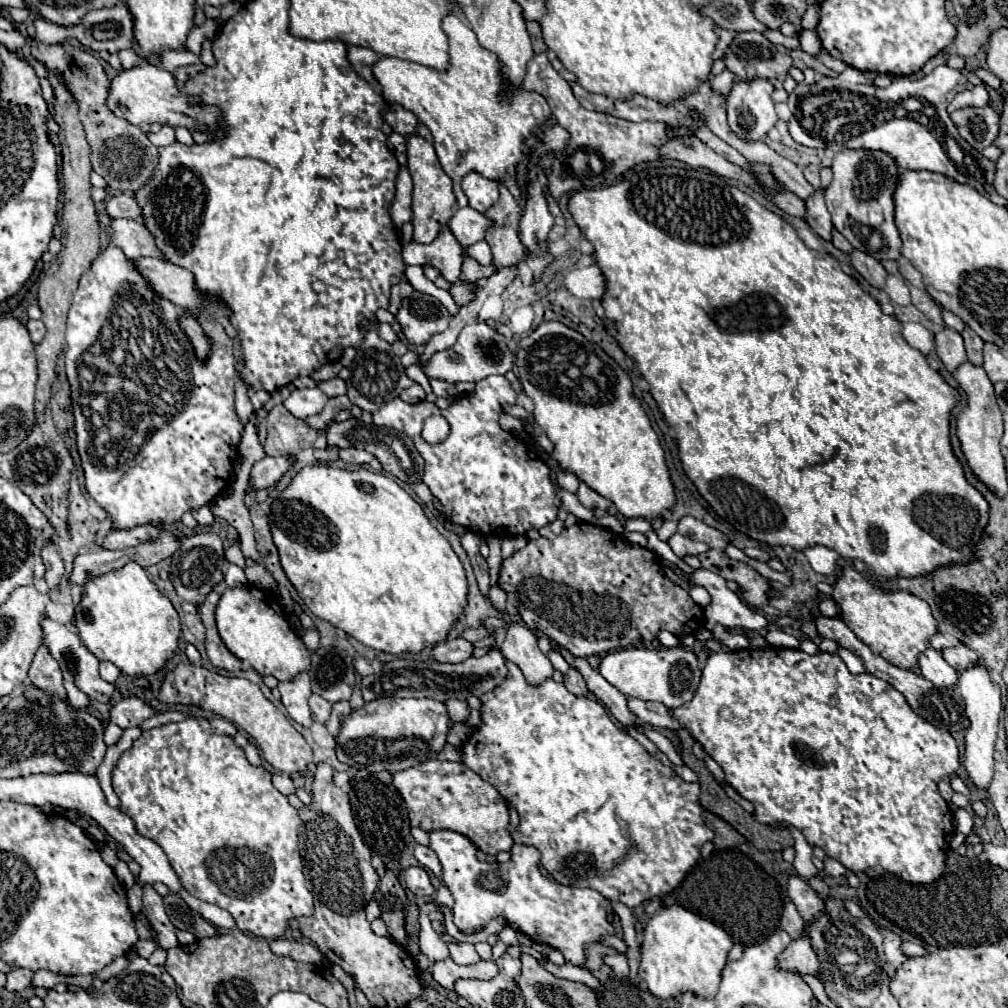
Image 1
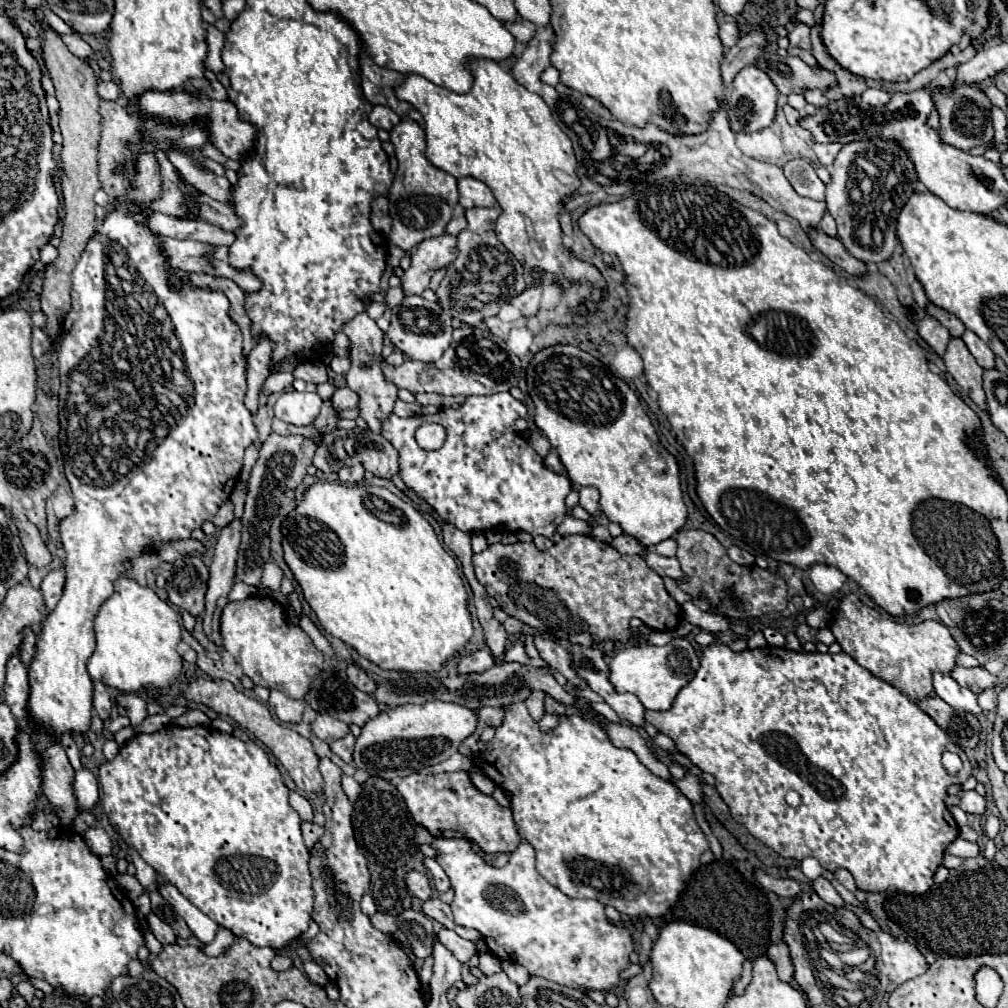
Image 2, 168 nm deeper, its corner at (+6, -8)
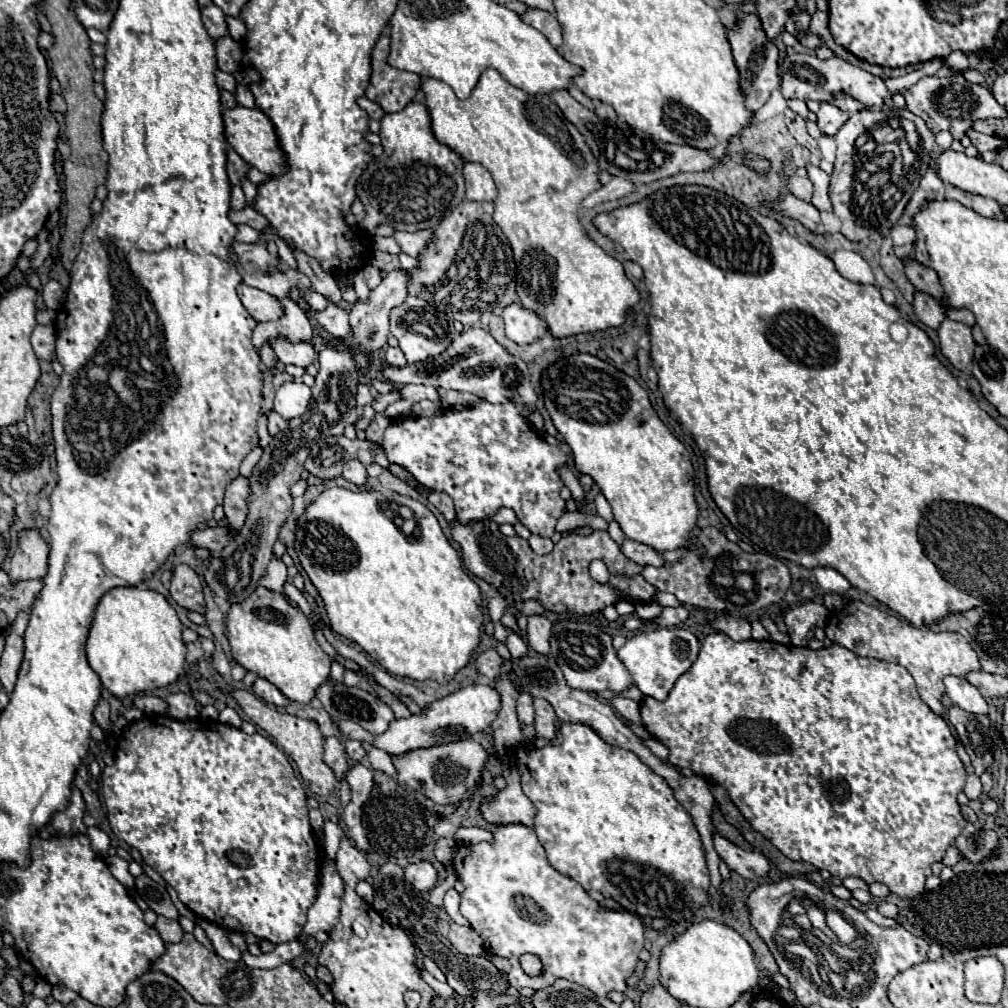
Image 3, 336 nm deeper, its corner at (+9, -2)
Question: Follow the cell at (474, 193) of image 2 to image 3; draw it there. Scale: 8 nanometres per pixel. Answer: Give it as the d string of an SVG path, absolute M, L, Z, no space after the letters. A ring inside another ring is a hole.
M476 162L464 164L466 178L466 198L468 200L488 200L492 202L498 196L498 188L490 176L490 172Z

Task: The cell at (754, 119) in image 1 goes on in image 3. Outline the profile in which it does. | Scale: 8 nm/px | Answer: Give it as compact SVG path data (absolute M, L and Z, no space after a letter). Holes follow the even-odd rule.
M738 14L732 28L728 28L728 40L732 46L732 54L736 66L740 70L740 86L746 96L746 108L758 112L760 106L770 98L772 90L780 88L780 74L778 74L778 48L772 40L766 38L762 22L758 14Z

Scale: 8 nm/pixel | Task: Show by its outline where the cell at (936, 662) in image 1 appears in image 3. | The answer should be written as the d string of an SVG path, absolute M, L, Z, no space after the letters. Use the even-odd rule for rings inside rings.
M946 676L944 686L946 686L946 694L950 696L950 700L962 710L970 714L988 714L986 700L978 692L978 688L974 688L966 678Z

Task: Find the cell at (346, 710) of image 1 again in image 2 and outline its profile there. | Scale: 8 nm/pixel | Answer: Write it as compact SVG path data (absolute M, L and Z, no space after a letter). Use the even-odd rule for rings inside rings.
M349 732L349 734L345 734L343 738L331 740L331 742L329 742L329 748L331 748L331 752L337 754L341 760L349 762L351 752L353 752L353 742L355 742L355 736Z

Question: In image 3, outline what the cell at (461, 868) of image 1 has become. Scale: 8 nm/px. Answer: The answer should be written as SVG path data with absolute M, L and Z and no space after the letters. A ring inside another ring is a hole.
M524 824L496 826L492 842L466 844L458 848L454 856L454 870L466 886L460 902L462 916L482 936L486 948L490 948L492 954L510 960L512 970L508 972L508 982L516 990L524 986L542 990L552 986L556 978L566 978L582 984L596 996L608 996L608 992L612 990L626 990L626 980L634 974L638 952L644 948L642 920L628 910L600 908L598 902L592 900L576 880L554 870L534 828L528 828ZM526 952L538 954L544 962L544 974L540 978L530 978L522 972L518 958Z

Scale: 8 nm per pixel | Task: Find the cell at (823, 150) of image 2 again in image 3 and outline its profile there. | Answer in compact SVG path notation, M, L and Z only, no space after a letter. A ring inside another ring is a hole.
M824 102L816 116L818 116L818 126L822 128L822 132L828 134L828 136L834 136L838 132L838 128L848 120L850 114L846 110L840 110L834 104Z

